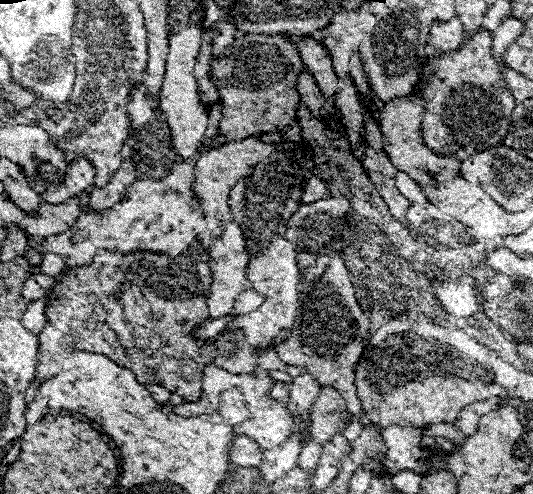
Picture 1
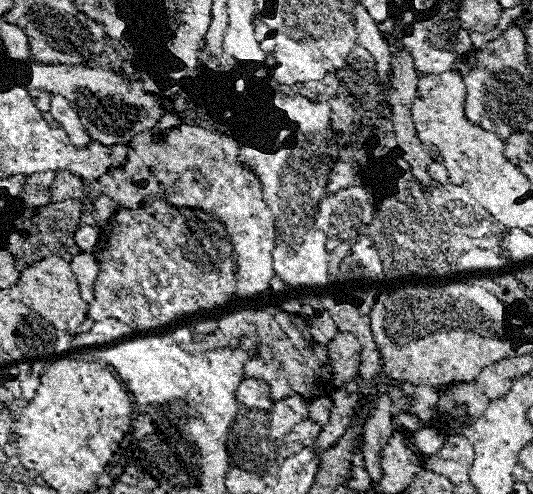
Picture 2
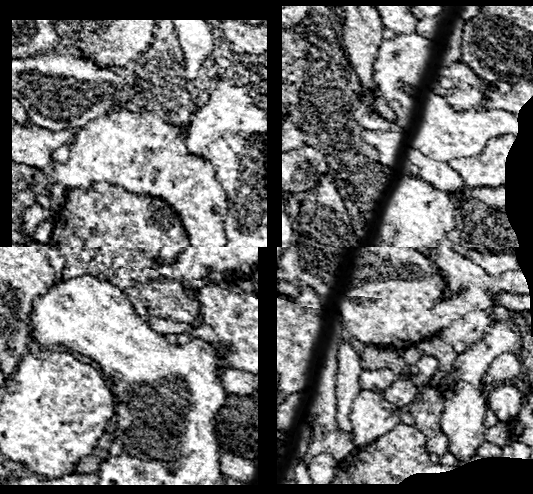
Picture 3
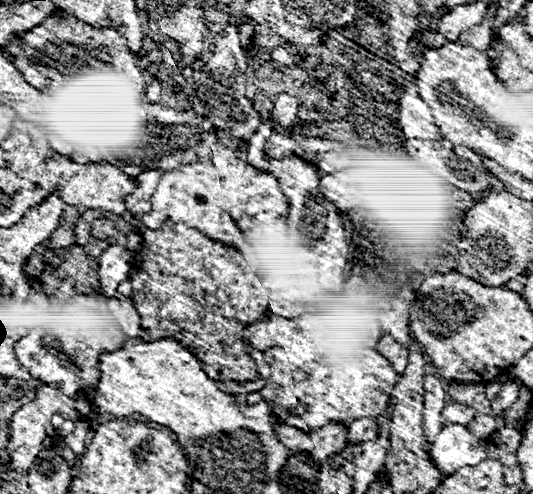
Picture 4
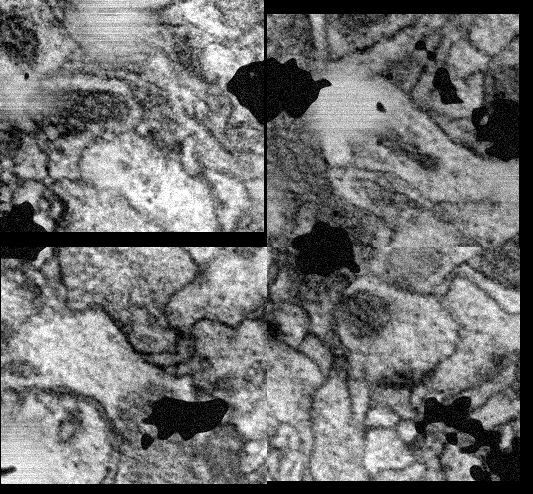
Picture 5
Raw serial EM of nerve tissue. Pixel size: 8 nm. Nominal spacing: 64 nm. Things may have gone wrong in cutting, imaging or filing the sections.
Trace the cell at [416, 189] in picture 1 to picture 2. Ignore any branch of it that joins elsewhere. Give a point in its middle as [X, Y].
[439, 172]

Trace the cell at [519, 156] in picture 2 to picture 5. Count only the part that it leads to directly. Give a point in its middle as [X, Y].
[462, 130]

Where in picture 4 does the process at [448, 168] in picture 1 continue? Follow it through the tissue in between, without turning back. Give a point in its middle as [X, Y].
[472, 109]

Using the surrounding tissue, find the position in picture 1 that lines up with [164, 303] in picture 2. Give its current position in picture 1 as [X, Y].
[133, 324]

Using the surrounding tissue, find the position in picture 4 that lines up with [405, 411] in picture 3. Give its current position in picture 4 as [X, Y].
[485, 445]

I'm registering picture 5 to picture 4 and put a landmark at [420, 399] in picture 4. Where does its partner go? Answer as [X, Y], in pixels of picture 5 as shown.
[345, 402]

